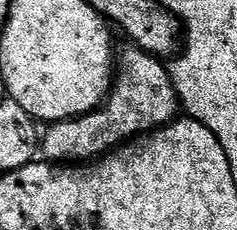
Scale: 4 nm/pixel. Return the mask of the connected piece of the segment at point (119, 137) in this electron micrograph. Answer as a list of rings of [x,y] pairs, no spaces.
[[[127,46],[118,57],[111,92],[103,105],[87,116],[50,125],[42,133],[41,152],[47,155],[44,157],[48,161],[63,166],[72,162],[95,162],[116,148],[172,123],[180,112],[179,95],[175,92],[168,65],[160,57],[152,56],[142,48]]]

